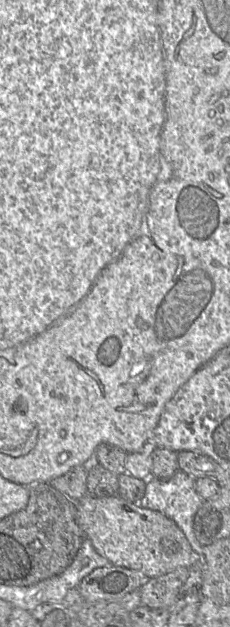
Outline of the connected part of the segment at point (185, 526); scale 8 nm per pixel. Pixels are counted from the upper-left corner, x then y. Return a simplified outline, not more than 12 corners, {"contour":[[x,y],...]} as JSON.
{"contour":[[181,470],[150,477],[137,504],[173,520],[198,555],[193,521],[204,500]]}

